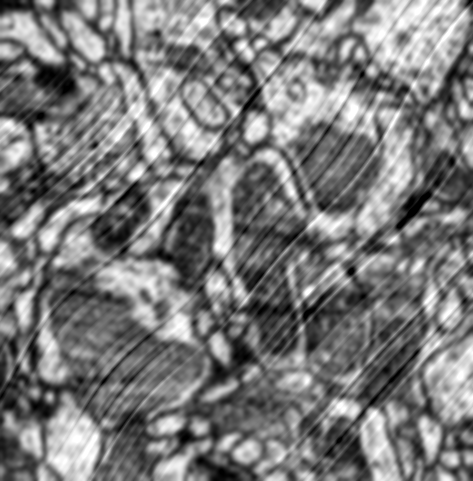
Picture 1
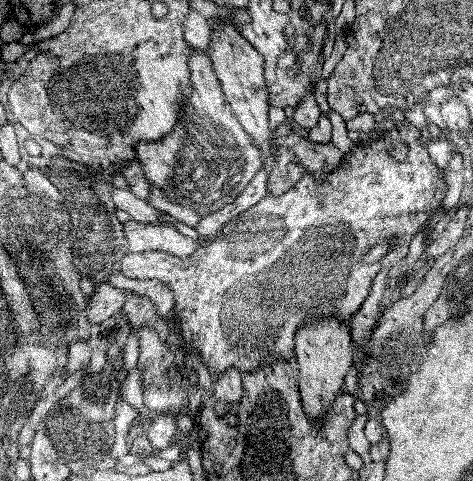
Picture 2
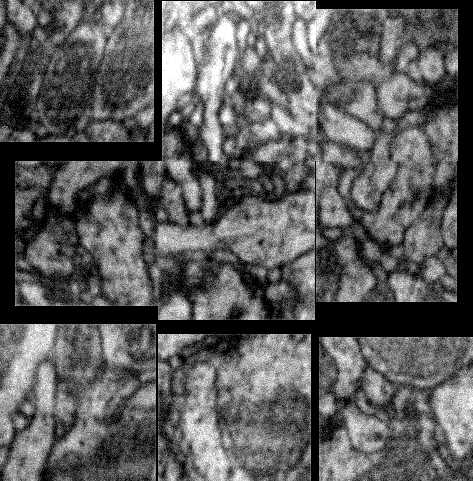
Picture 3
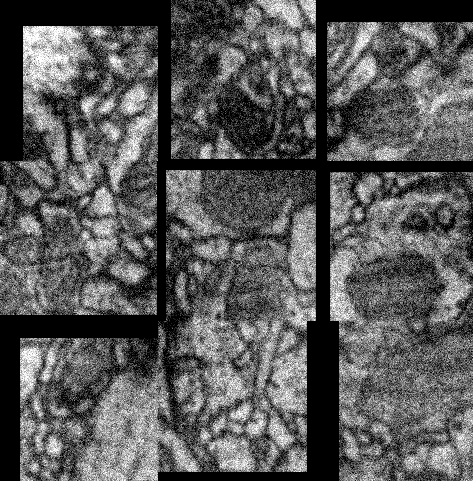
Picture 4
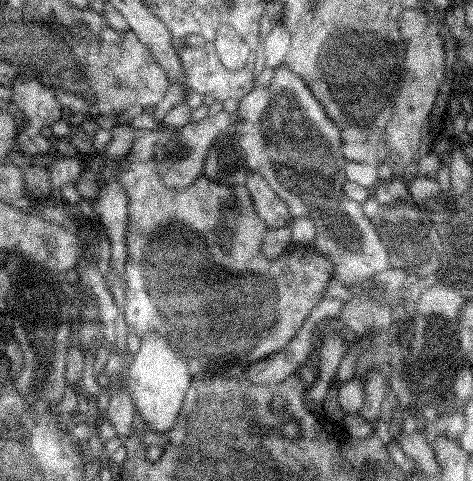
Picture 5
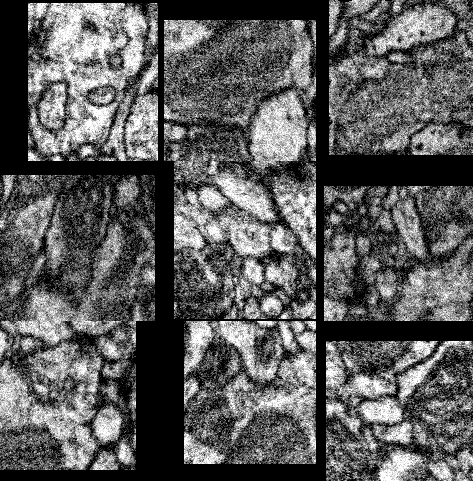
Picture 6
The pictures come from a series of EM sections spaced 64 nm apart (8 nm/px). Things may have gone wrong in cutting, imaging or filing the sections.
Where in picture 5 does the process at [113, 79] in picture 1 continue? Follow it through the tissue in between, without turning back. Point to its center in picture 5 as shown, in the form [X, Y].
[118, 23]

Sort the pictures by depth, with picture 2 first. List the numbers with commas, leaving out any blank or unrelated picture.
2, 4, 6, 5, 1, 3

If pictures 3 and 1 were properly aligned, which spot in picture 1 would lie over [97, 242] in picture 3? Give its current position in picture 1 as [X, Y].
[26, 149]

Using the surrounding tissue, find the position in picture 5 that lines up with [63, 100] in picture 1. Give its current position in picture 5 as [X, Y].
[73, 46]

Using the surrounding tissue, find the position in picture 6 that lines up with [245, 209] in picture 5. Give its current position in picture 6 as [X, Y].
[198, 423]

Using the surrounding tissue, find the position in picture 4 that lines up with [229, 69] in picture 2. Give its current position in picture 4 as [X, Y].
[173, 386]

